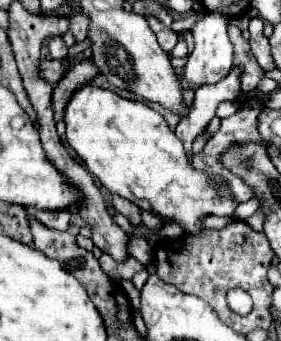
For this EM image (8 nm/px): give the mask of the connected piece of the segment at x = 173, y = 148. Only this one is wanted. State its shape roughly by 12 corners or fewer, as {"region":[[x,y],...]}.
{"region":[[94,84],[66,142],[106,190],[200,234],[238,202],[166,120]]}

